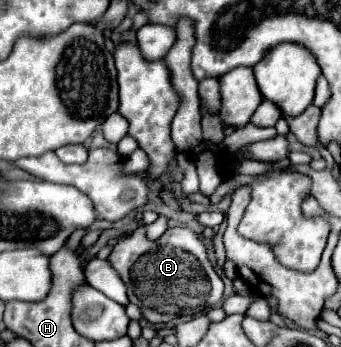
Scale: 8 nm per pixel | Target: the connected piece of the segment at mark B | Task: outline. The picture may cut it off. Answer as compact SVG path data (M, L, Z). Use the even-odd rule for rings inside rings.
M140 226L130 236L122 238L118 244L114 244L114 248L108 256L108 262L112 264L112 268L118 272L118 276L126 284L128 300L140 308L142 316L150 324L170 322L172 318L178 318L180 314L200 314L208 306L214 306L222 300L222 292L224 292L222 278L218 276L212 262L208 260L208 250L206 250L204 242L200 240L200 236L186 226L168 228L166 234L160 236L158 240L148 240L146 228Z

